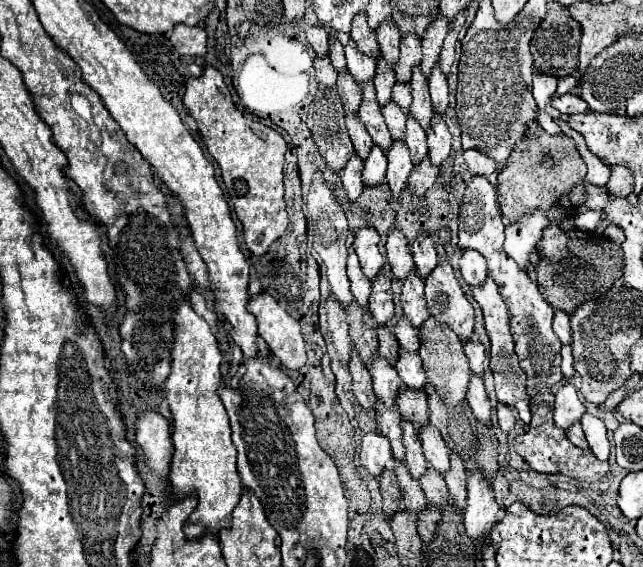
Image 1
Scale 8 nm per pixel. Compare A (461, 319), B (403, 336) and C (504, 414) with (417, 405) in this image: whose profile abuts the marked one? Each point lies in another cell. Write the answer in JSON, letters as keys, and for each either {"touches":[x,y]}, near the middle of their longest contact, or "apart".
{"A":"apart","B":"apart","C":"apart"}

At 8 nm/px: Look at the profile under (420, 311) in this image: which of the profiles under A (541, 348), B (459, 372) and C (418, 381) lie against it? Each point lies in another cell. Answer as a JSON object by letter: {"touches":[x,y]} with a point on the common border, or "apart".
{"A":"apart","B":{"touches":[423,322]},"C":"apart"}

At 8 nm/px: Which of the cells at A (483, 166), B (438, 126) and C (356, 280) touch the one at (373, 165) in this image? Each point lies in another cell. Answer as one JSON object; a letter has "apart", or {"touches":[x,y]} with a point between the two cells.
{"A":"apart","B":"apart","C":"apart"}

